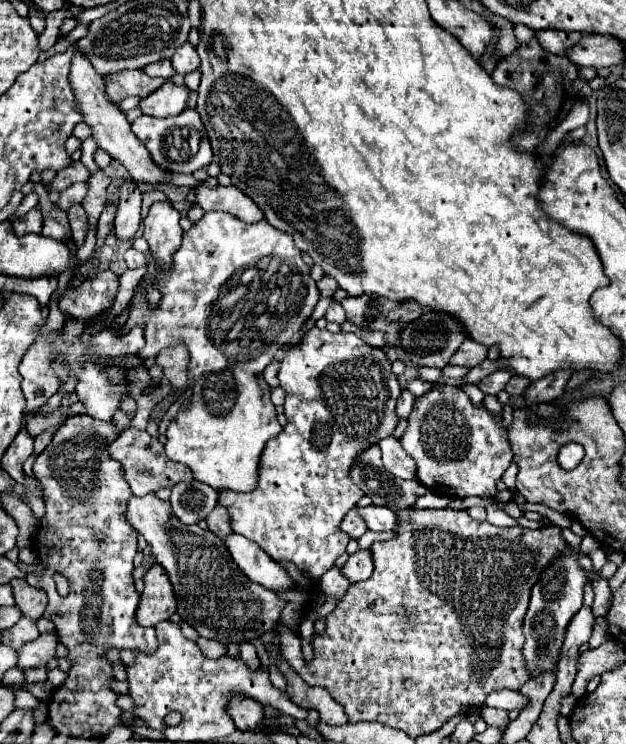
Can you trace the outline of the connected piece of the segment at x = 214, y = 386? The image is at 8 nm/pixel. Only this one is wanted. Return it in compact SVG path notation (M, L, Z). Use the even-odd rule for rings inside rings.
M207 211L189 231L183 233L183 245L173 257L173 269L155 279L163 297L157 309L145 307L145 281L135 295L129 327L145 323L145 347L141 359L157 357L157 353L169 345L187 345L191 353L189 387L191 407L179 411L167 427L165 453L187 465L193 471L193 479L207 483L215 491L249 493L257 487L259 459L265 443L281 433L277 413L271 403L271 389L263 379L263 369L273 361L273 353L307 321L313 307L319 301L319 291L313 279L309 279L309 267L301 259L301 251L295 247L293 237L269 225L265 219L259 223L245 223L229 213ZM261 335L281 335L273 339L261 339Z

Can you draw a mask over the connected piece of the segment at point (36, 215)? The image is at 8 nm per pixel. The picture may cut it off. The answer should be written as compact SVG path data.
M35 207L33 211L29 211L25 217L21 219L13 219L13 229L17 227L17 237L21 235L27 235L27 233L41 233L43 229L43 215L41 215L41 209Z

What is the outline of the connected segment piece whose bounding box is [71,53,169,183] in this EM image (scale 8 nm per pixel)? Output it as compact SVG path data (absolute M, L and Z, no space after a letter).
M83 53L73 55L71 85L73 85L75 97L77 97L79 109L83 111L83 121L93 127L91 137L97 141L97 145L101 149L105 149L113 159L123 163L125 169L129 171L129 175L137 183L165 183L169 173L161 173L161 169L157 169L157 165L153 165L153 161L149 161L149 153L145 153L145 145L141 145L137 141L137 137L133 137L133 131L125 119L125 113L121 113L119 107L109 99L109 95L105 93L103 77L97 75L97 71L93 69L93 65L89 65L89 59L85 59Z

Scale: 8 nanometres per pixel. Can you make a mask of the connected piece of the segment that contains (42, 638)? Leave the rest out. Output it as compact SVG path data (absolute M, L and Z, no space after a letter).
M53 633L39 635L37 639L29 641L25 647L17 651L17 669L27 671L33 667L45 667L47 661L55 657L55 647L57 647L57 635Z

